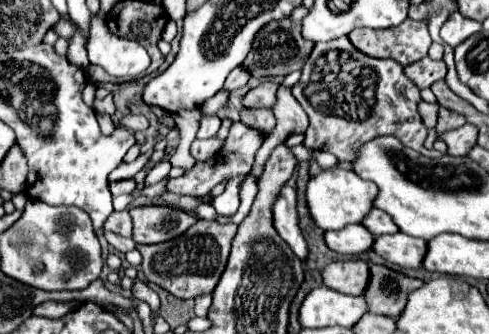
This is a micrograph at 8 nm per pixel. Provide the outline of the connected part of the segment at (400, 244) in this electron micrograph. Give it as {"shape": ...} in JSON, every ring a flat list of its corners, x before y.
{"shape":[[405,233,379,235,379,237,375,237,373,251,399,267,417,269,417,267,421,267,421,261,425,257,427,241,417,239,417,237,409,237]]}

